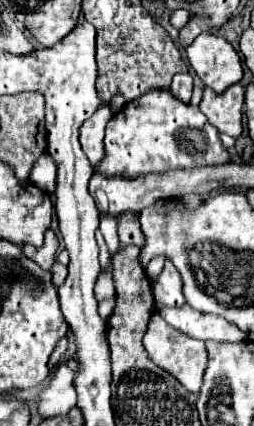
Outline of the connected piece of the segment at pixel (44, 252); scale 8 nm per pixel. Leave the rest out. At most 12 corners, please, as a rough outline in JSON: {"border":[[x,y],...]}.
{"border":[[45,231],[43,247],[23,245],[23,253],[51,269],[57,253],[57,235]]}

